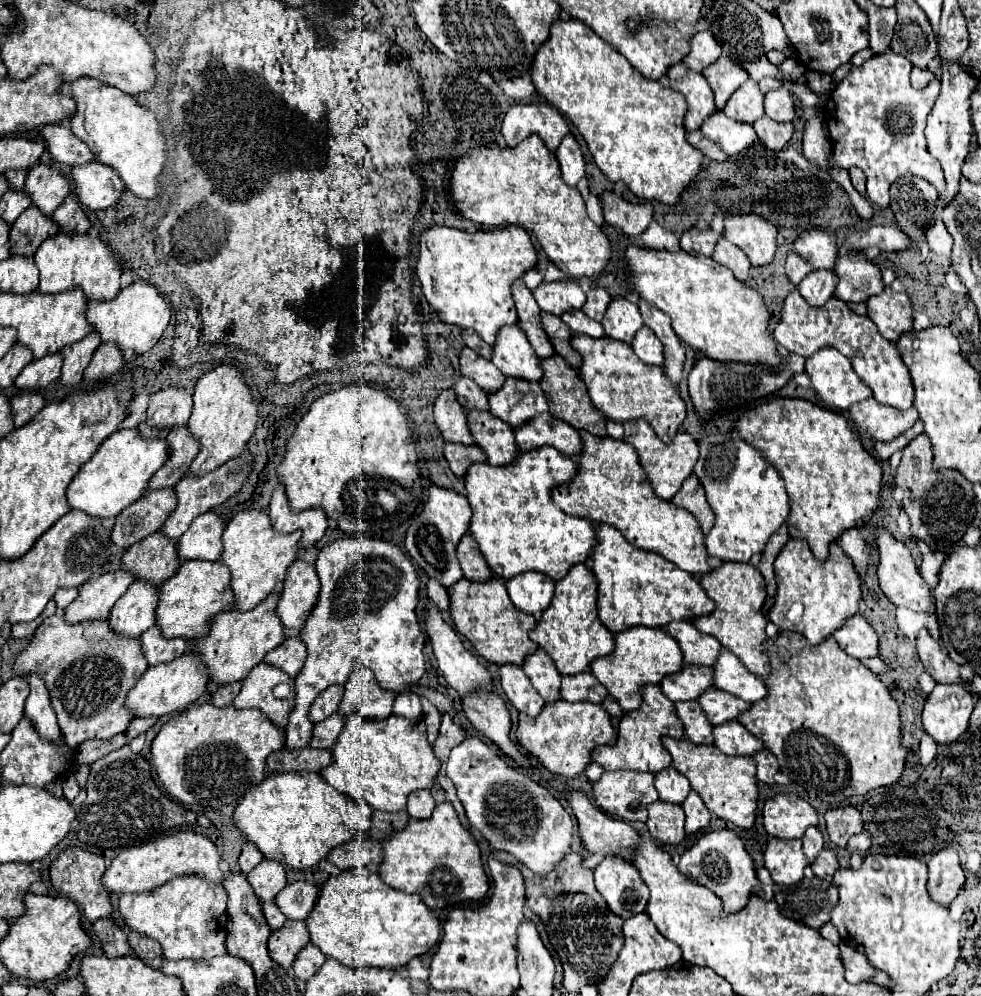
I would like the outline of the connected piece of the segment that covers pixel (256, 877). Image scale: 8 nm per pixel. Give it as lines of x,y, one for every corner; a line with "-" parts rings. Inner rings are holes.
263,860
247,874
247,880
261,902
273,900
287,886
285,866
275,860

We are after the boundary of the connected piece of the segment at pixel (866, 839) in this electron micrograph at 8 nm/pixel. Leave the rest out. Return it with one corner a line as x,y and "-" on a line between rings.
861,832
853,838
849,838
849,846
847,846
851,852
867,852
871,848
871,836
867,832

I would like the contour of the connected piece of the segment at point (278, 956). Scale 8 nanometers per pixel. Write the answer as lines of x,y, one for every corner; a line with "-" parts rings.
287,920
285,928
271,932
267,948
269,956
283,968
291,968
297,952
309,942
307,924
301,920

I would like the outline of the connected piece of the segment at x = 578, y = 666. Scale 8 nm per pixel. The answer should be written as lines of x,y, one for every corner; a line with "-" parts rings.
585,564
571,568
569,574
555,584
555,598
529,638
535,640
535,644
551,656
557,670
567,676
589,670
589,664
595,658
609,656
613,652
613,634
601,624
601,620
597,620
597,578

